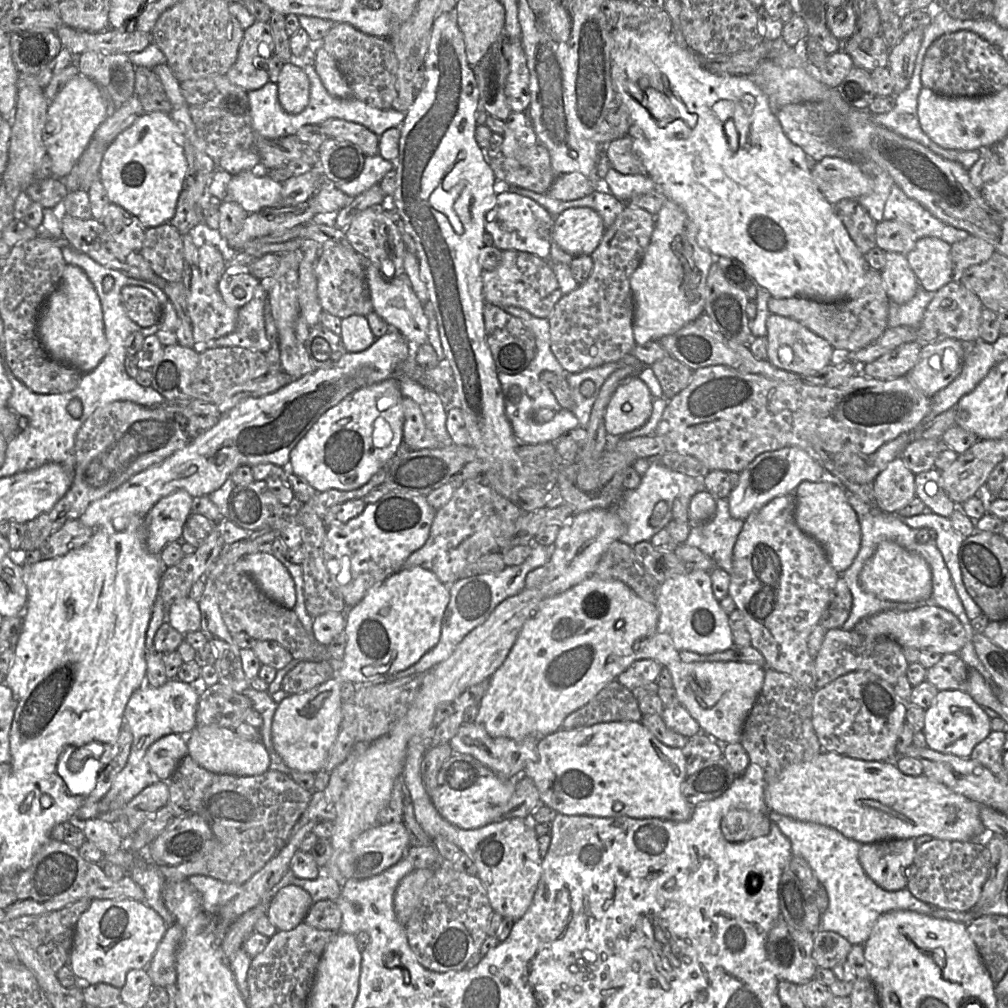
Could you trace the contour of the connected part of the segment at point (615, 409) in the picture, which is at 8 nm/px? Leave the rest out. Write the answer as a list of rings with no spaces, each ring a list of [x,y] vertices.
[[[638,376],[620,385],[606,407],[605,427],[609,435],[622,435],[642,427],[652,413],[653,396]]]

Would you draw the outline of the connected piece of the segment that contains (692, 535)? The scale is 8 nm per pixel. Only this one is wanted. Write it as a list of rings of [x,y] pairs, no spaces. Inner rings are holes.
[[[729,496],[717,498],[714,517],[710,521],[692,527],[683,544],[699,548],[713,559],[717,567],[730,574],[733,548],[743,524],[743,519],[731,517]]]

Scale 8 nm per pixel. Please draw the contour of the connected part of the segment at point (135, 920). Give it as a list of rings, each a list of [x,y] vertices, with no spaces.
[[[130,899],[91,900],[77,921],[73,944],[68,954],[68,965],[75,977],[85,979],[90,985],[106,983],[120,989],[129,970],[146,968],[166,929],[163,918],[145,902]]]

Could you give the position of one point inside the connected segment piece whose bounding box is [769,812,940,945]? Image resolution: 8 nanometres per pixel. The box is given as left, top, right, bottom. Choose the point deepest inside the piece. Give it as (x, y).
(855, 901)

